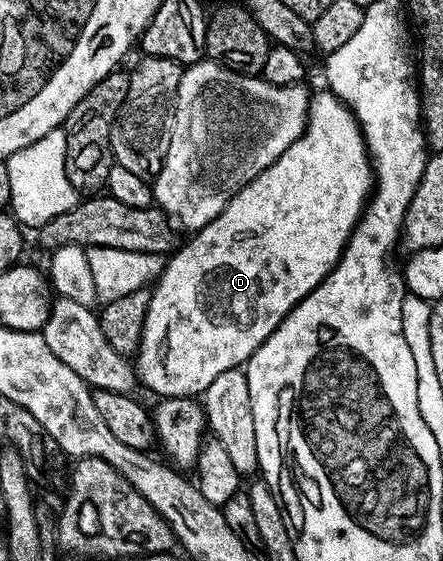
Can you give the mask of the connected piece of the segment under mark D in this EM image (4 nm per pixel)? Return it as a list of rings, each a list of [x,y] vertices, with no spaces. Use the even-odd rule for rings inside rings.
[[[315,93],[310,100],[310,112],[306,115],[306,131],[271,166],[264,168],[264,172],[260,172],[256,180],[244,184],[244,188],[240,188],[240,192],[236,192],[236,196],[228,200],[216,220],[212,220],[203,230],[197,231],[191,237],[194,238],[191,242],[183,241],[178,249],[165,259],[162,273],[158,275],[150,291],[148,312],[144,316],[142,339],[136,355],[137,381],[141,385],[143,382],[152,393],[158,394],[159,399],[194,398],[201,396],[208,384],[212,384],[212,380],[220,376],[220,372],[241,367],[256,352],[256,348],[260,348],[260,344],[264,344],[264,340],[272,336],[272,332],[286,319],[291,308],[300,300],[304,300],[304,296],[308,296],[330,275],[330,269],[340,260],[342,249],[346,247],[350,233],[362,217],[371,193],[372,163],[370,155],[366,153],[366,141],[362,139],[362,130],[358,127],[354,113],[335,94]]]

